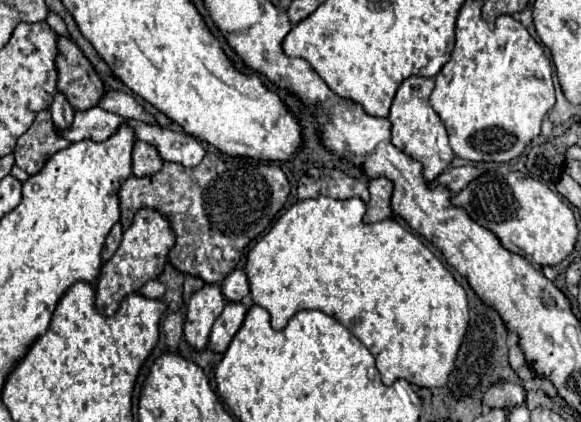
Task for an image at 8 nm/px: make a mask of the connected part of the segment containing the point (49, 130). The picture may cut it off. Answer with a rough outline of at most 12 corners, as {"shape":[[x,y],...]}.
{"shape":[[38,112],[16,144],[16,166],[36,174],[70,142]]}

